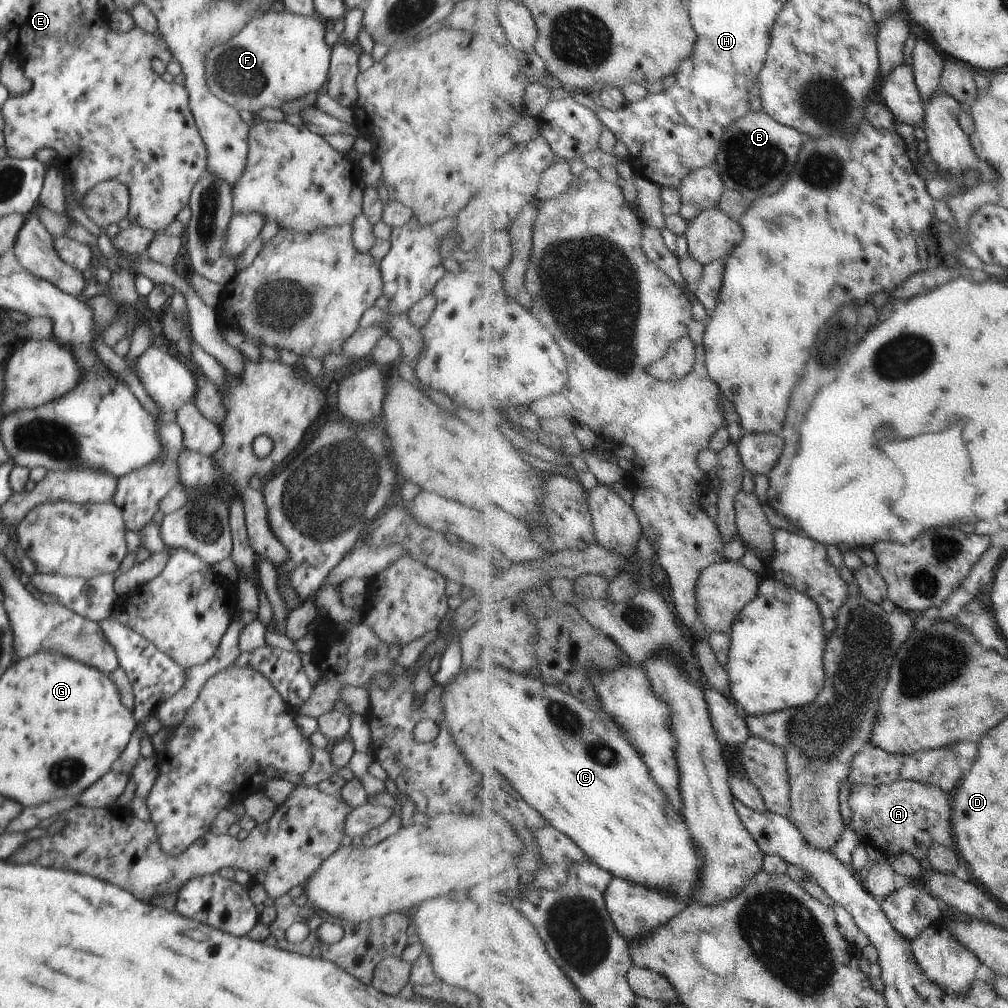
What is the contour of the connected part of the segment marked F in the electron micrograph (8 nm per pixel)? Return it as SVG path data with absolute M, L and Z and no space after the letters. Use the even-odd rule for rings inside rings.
M264 12L256 16L236 34L234 38L214 46L206 64L206 84L210 92L221 101L232 104L239 110L246 110L257 116L264 108L280 108L284 102L300 99L310 92L320 93L327 84L330 68L331 47L324 40L324 25L315 16L282 12Z

